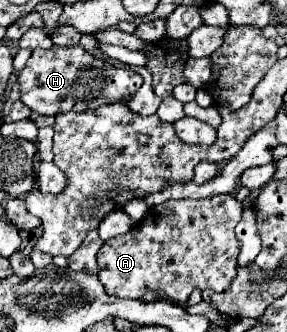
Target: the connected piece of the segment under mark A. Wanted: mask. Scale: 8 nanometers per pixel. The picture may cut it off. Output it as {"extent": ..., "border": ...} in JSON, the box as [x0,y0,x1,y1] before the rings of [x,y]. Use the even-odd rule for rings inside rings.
{"extent":[98,194,242,306],"border":[[[220,194],[214,196],[214,218],[206,212],[202,214],[202,204],[196,200],[170,200],[164,202],[162,206],[150,208],[146,216],[132,226],[130,232],[124,236],[116,236],[112,240],[106,240],[98,252],[98,278],[102,286],[106,288],[108,294],[114,294],[118,298],[142,298],[148,290],[160,292],[166,300],[172,300],[180,306],[186,304],[188,296],[192,294],[194,288],[200,290],[216,290],[224,292],[230,286],[230,280],[236,276],[236,256],[240,252],[238,240],[234,236],[234,228],[242,218],[242,202],[238,202],[230,194]]]}

